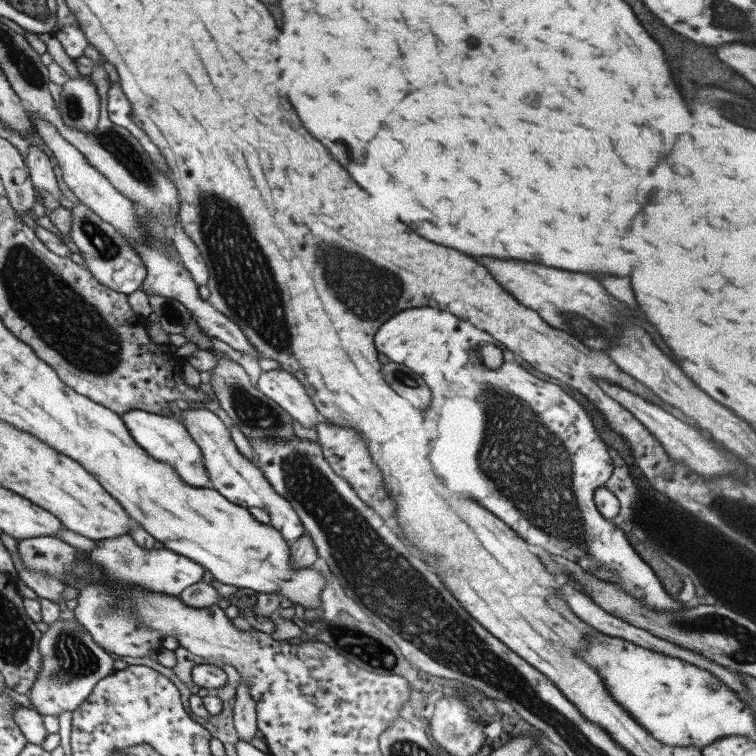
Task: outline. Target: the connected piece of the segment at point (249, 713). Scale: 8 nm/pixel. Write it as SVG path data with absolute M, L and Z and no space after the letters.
M241 682L237 688L237 700L233 706L233 728L239 740L251 742L257 732L257 718L255 718L255 700L249 696L249 688Z

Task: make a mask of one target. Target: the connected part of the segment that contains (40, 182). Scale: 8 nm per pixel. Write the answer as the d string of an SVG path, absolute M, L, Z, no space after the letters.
M29 146L29 152L25 154L25 166L29 168L29 180L33 184L33 188L37 190L47 190L57 202L61 198L61 192L57 188L53 170L51 170L51 162L47 160L49 156L43 154L43 150L39 150L37 146Z

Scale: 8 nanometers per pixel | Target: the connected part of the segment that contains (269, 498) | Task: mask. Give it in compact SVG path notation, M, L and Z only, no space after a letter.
M197 408L197 410L181 410L179 414L173 414L177 422L183 424L183 428L187 428L187 434L193 438L193 442L201 448L203 454L203 468L207 472L209 478L209 486L227 502L241 506L245 510L249 508L259 508L263 510L271 520L269 526L273 530L277 530L283 536L285 544L293 544L297 538L301 538L305 534L299 516L295 516L293 508L279 496L273 492L273 488L267 484L267 480L263 478L261 470L257 470L235 446L235 442L229 436L229 428L225 428L219 420L219 416L215 416L213 412L205 410L205 408Z

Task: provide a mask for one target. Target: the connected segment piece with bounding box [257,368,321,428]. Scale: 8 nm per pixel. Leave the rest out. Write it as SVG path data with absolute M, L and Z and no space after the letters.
M267 370L261 372L257 380L257 388L277 402L291 418L295 418L303 428L313 428L319 424L321 416L313 406L311 398L307 396L305 388L297 378L293 378L285 370Z

